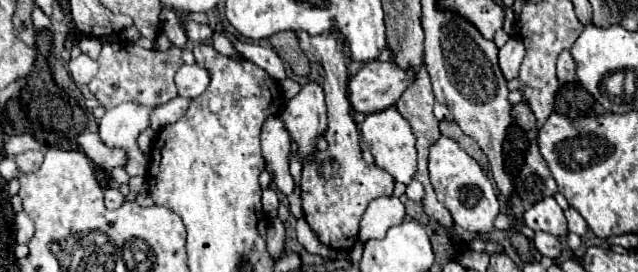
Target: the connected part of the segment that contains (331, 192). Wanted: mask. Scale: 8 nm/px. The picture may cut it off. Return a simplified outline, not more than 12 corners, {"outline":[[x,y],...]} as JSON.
{"outline":[[296,31],[320,67],[326,151],[302,165],[308,225],[350,251],[368,203],[392,195],[366,165],[346,97],[344,39]]}

